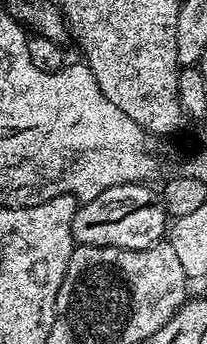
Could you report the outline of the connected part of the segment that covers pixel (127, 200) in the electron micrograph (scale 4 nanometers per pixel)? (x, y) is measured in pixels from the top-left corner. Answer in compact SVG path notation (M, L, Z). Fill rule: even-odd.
M130 182L105 188L101 196L82 203L73 216L73 237L80 246L108 246L140 250L158 246L169 229L169 215L163 199L147 184Z

